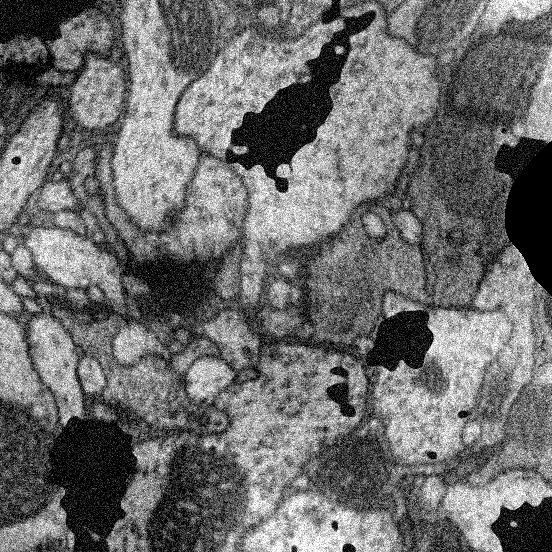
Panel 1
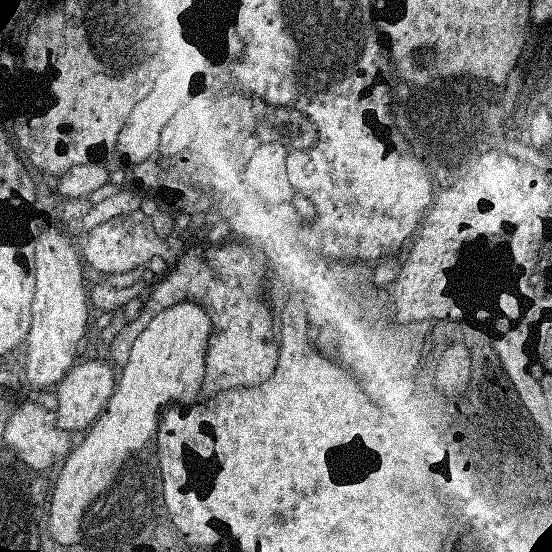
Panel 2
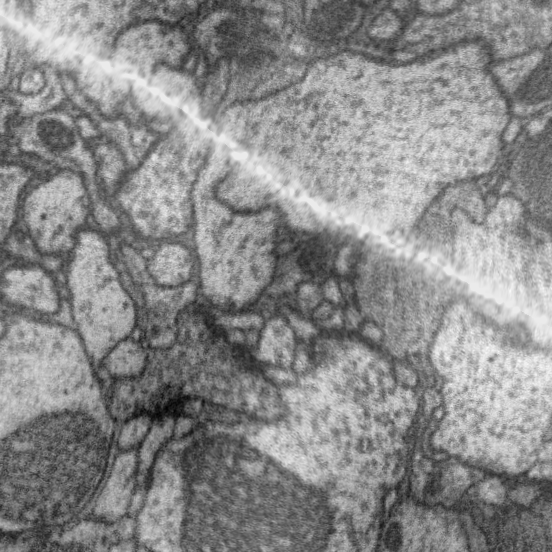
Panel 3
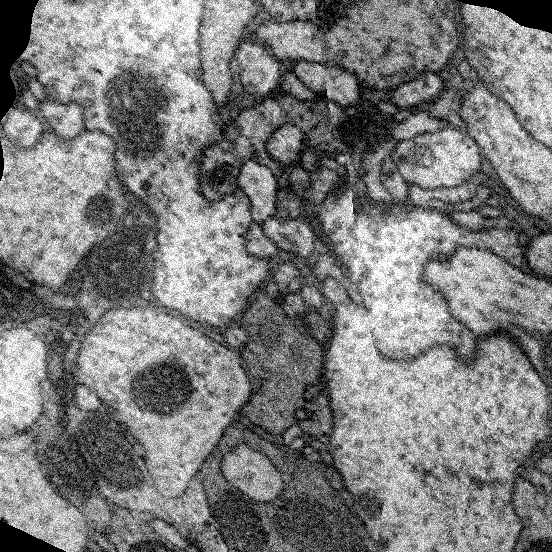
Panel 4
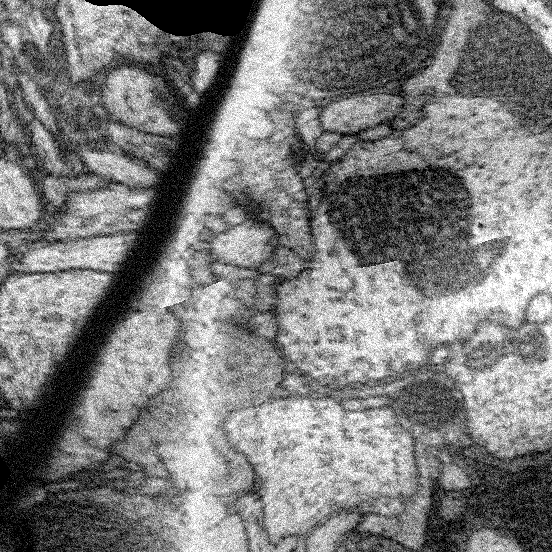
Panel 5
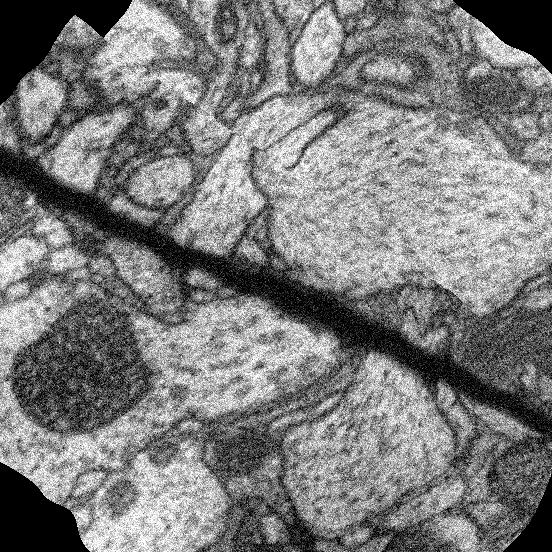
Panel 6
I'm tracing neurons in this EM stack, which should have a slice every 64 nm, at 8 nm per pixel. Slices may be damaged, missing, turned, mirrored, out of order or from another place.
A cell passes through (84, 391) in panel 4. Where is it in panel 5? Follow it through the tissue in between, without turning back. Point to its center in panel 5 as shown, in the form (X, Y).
(387, 506)

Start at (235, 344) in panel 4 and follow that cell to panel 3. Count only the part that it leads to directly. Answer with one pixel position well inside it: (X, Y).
(404, 375)

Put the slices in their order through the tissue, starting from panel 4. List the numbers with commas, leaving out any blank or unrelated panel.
4, 2, 1, 5, 6, 3

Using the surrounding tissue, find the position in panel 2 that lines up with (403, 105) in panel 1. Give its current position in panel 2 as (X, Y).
(405, 512)

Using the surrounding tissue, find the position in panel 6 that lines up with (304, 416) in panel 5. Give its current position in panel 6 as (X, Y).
(372, 372)

